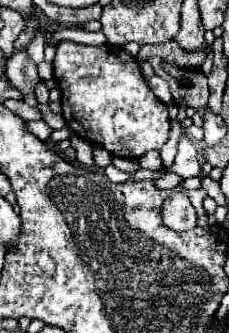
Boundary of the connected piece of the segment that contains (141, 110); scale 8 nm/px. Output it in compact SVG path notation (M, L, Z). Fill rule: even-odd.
M69 40L57 44L53 74L61 90L61 108L71 132L89 144L99 144L113 156L139 160L147 150L159 150L169 138L167 106L149 90L139 62L119 46L83 46Z

